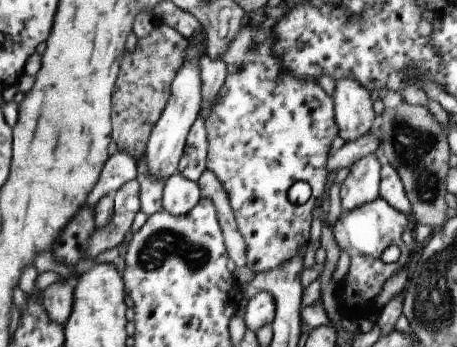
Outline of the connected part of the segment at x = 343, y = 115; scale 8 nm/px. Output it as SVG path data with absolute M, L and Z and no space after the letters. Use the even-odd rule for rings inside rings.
M342 78L335 83L334 115L345 142L356 141L376 127L378 117L370 94L354 78Z

